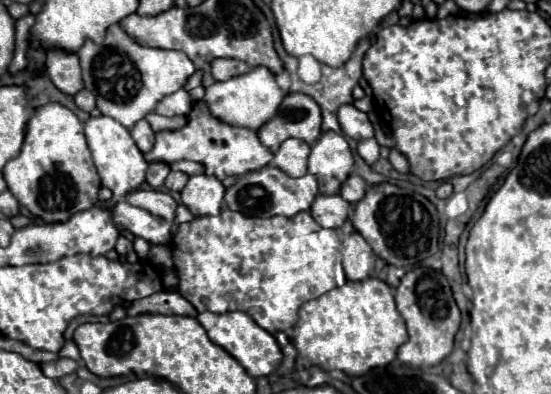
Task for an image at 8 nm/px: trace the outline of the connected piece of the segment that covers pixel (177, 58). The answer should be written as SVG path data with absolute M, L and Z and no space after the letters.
M112 24L108 28L106 40L102 44L86 40L76 54L82 66L84 88L96 96L100 112L112 116L126 128L152 112L164 96L184 88L186 80L196 70L184 52L142 46L134 38L130 38L120 24Z

